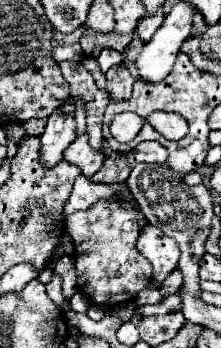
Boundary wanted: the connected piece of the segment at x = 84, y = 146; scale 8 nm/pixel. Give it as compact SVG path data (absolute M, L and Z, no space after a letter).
M79 136L65 152L63 152L63 158L75 166L81 168L81 174L91 178L101 166L103 166L103 160L105 156L91 150L89 144L87 144L87 136Z

